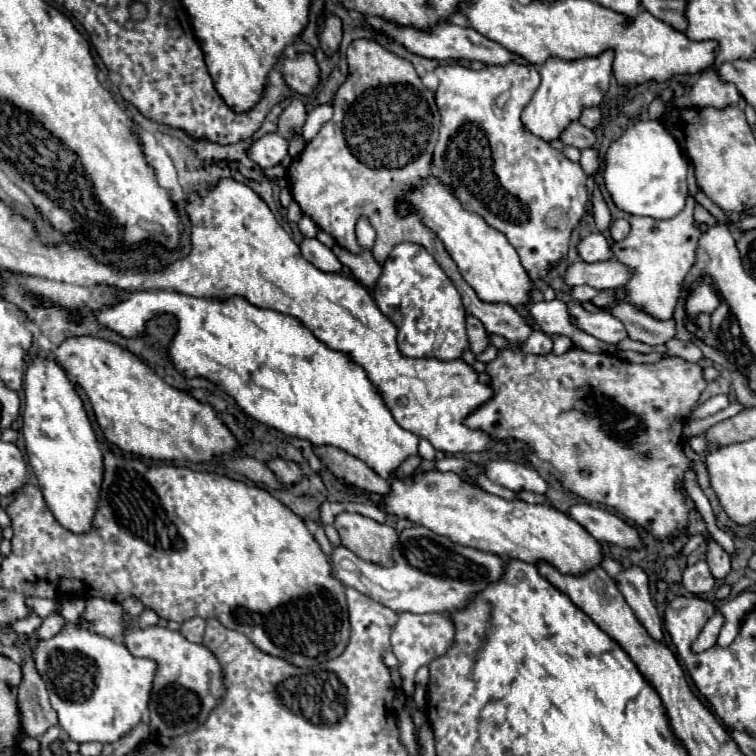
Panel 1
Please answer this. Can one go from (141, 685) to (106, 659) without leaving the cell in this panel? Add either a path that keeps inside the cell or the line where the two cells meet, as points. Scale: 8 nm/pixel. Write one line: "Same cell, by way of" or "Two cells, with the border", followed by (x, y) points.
Same cell, by way of (130, 677)

